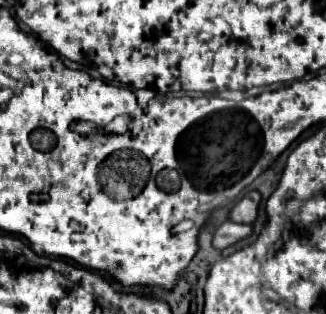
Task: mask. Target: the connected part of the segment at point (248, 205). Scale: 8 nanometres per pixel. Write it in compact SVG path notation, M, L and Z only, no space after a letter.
M256 190L248 192L248 194L246 194L246 196L232 208L232 212L230 212L230 220L234 220L234 222L242 222L242 224L252 224L252 222L256 220L256 216L258 216L260 200L262 200L260 192L256 192Z

